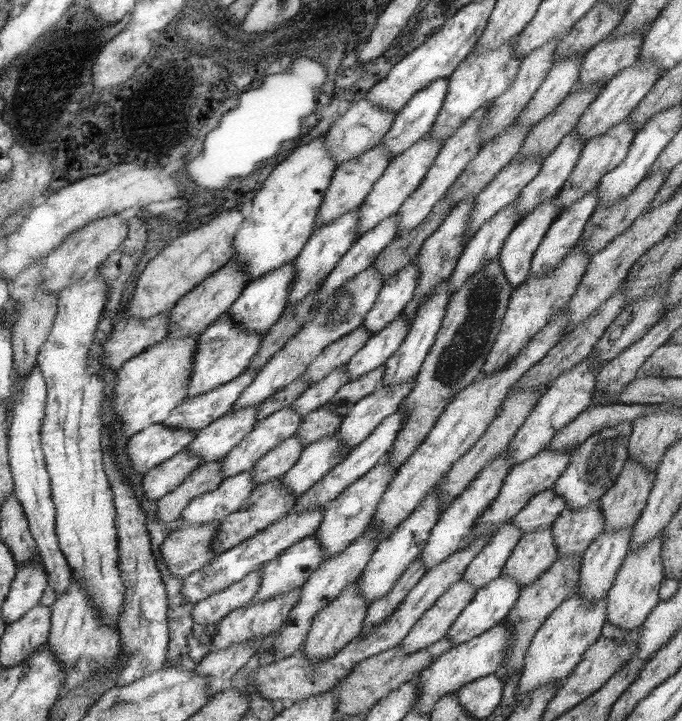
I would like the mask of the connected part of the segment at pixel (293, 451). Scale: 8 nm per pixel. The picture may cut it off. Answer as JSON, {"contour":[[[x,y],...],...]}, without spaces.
{"contour":[[[294,434],[290,439],[279,443],[278,447],[268,452],[251,469],[254,485],[259,487],[264,483],[268,483],[268,481],[280,479],[280,477],[286,475],[299,462],[304,448],[298,434]]]}

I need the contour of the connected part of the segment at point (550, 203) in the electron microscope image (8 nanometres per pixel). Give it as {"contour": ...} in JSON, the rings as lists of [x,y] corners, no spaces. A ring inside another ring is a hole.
{"contour":[[[553,196],[517,223],[506,237],[497,259],[512,290],[516,291],[529,277],[531,258],[552,221],[560,214],[557,208],[557,196]]]}

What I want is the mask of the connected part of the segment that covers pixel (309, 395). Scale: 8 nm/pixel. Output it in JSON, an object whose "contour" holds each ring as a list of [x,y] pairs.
{"contour":[[[342,366],[325,376],[322,380],[308,385],[308,388],[291,404],[291,407],[300,415],[306,416],[310,411],[318,410],[350,380],[347,368]]]}

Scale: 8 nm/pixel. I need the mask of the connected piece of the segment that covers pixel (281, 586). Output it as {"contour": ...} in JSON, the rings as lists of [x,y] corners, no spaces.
{"contour":[[[316,533],[287,548],[278,558],[261,568],[260,590],[254,603],[302,587],[323,560],[323,548]]]}

